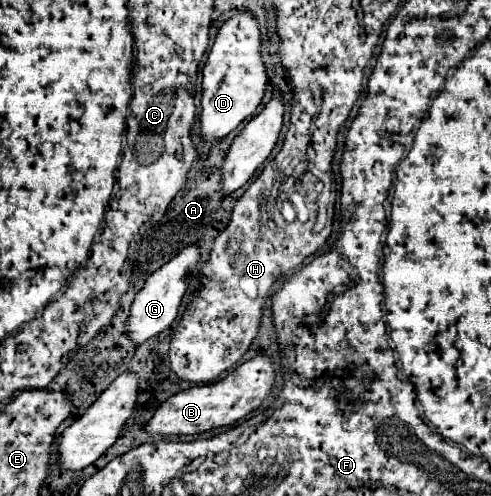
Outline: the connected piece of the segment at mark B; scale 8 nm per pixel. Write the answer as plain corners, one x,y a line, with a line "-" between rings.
256,356
244,364
240,364
236,370
232,370
226,378
204,384
204,386
194,386
190,390
178,392
164,400
154,416
144,424
144,430
152,436
192,436
192,434
202,434
212,428
220,426
232,426
244,416
248,416
252,410
256,410
264,398
268,398
270,390
274,384
274,364
272,358
268,356

